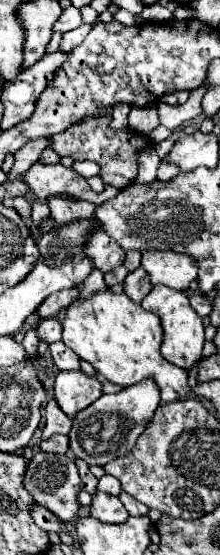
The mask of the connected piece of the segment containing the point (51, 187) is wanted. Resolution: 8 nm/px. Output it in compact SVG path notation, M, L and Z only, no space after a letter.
M34 162L30 166L30 170L26 174L22 174L20 178L28 184L28 188L40 200L46 200L46 198L56 196L56 194L70 194L70 196L76 196L76 198L82 198L82 200L88 200L94 204L102 204L124 190L124 188L118 190L118 188L106 184L104 192L96 194L90 190L86 178L82 178L76 170L66 168L62 164L48 166L42 162Z

